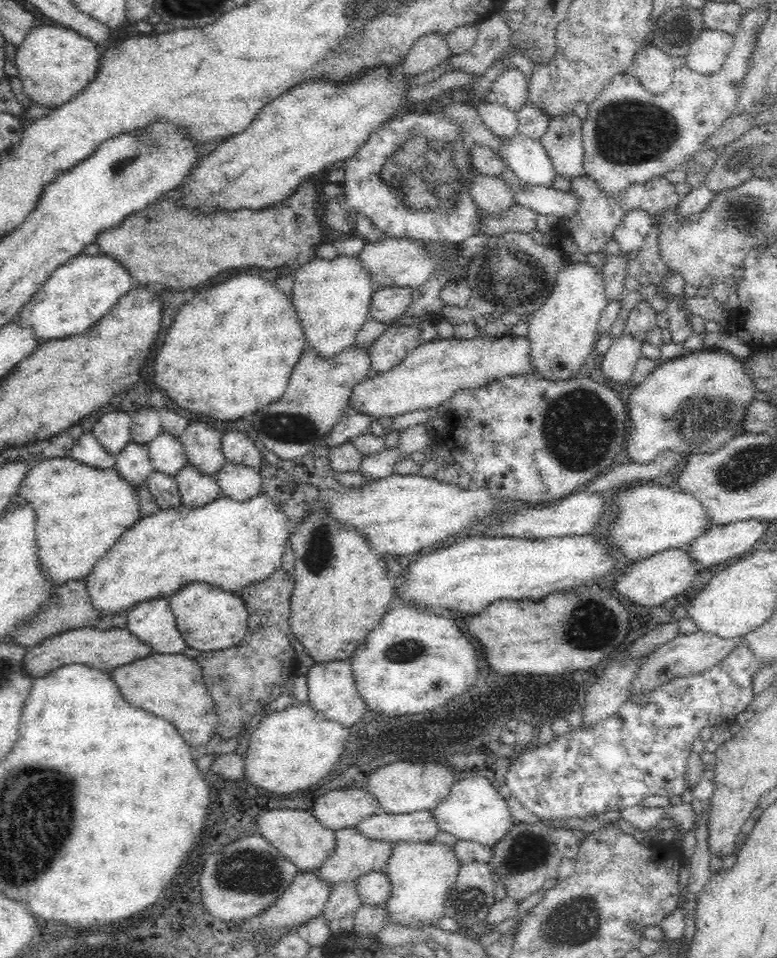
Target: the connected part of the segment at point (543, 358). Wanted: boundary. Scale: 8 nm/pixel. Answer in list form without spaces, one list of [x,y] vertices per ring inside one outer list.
[[[576,261],[562,265],[546,300],[527,318],[531,374],[548,382],[577,377],[586,359],[593,356],[596,328],[607,302],[603,295],[602,273],[588,263]]]

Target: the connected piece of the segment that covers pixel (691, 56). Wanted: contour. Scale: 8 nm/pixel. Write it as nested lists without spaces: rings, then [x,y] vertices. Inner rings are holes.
[[[702,30],[683,56],[685,66],[700,75],[712,74],[724,64],[733,40],[724,31]]]

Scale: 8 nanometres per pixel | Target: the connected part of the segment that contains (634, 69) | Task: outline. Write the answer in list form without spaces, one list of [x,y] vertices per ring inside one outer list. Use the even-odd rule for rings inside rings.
[[[646,43],[636,51],[629,73],[648,94],[658,96],[670,88],[675,69],[670,56]]]

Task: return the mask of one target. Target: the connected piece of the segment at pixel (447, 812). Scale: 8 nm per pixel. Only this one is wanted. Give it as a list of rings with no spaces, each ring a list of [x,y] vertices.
[[[471,776],[456,782],[446,800],[433,812],[442,831],[453,834],[459,840],[474,840],[492,847],[502,843],[518,824],[508,808],[504,795],[486,776]]]

